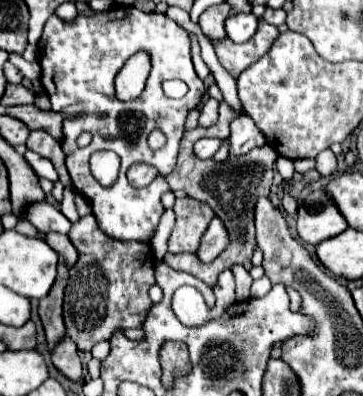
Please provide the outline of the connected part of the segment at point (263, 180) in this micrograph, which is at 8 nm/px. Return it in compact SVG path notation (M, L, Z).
M194 130L184 134L184 138L180 142L178 164L166 176L166 182L170 184L172 192L184 190L188 196L208 202L212 206L212 210L220 216L224 226L228 228L230 246L226 248L226 252L222 252L211 263L200 261L195 254L170 254L170 252L164 256L164 262L170 268L174 268L174 270L190 272L191 275L200 278L202 282L212 287L216 283L218 274L222 273L222 270L228 270L234 264L246 264L252 258L252 250L256 246L256 238L254 238L254 202L256 202L258 196L268 196L270 194L272 164L278 158L278 154L276 154L276 150L272 150L266 144L262 148L254 148L248 154L238 156L238 158L228 160L228 162L222 162L222 164L218 164L214 160L198 162L198 158L194 158L194 154L192 154L192 144L194 144Z

